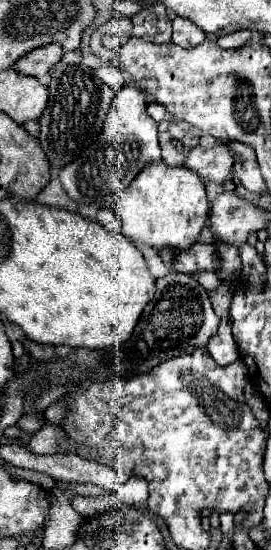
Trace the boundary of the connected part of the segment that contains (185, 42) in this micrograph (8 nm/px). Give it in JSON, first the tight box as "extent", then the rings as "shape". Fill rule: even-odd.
{"extent":[173,16,207,48],"shape":[[[181,16],[173,18],[173,42],[175,44],[183,48],[191,48],[191,46],[201,44],[205,38],[207,34],[201,28],[197,28],[191,20],[181,18]]]}

